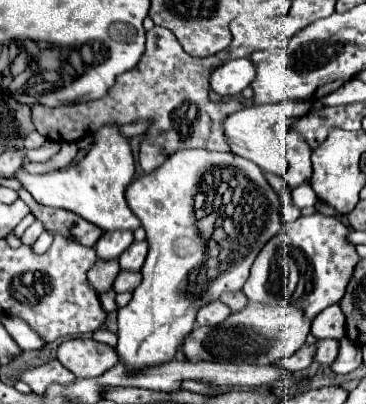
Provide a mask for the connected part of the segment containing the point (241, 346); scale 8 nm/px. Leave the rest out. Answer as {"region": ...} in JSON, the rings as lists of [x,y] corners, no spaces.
{"region":[[[247,304],[245,310],[231,314],[217,326],[199,326],[183,342],[187,360],[199,358],[209,362],[249,362],[249,364],[275,364],[293,356],[307,340],[311,320],[301,314],[297,306],[265,306]]]}

